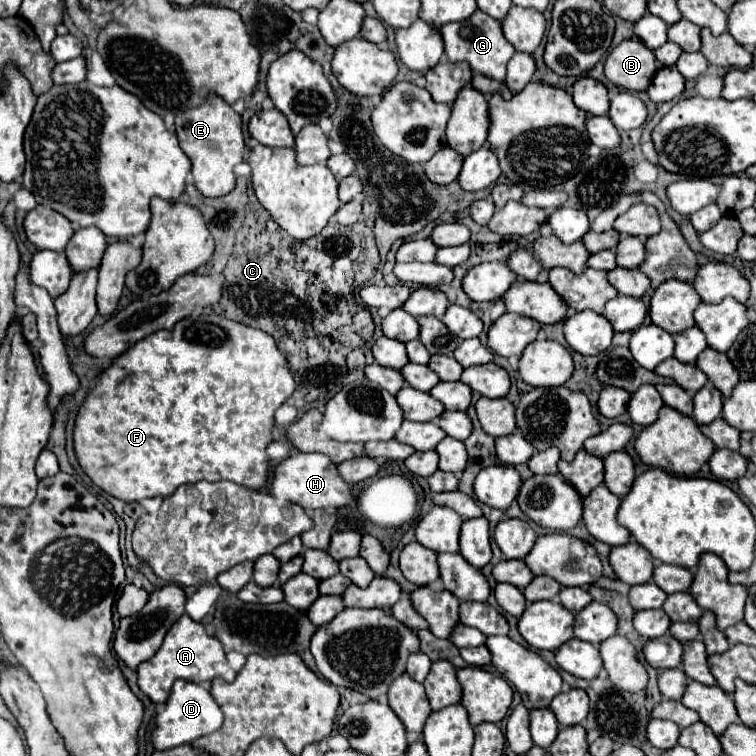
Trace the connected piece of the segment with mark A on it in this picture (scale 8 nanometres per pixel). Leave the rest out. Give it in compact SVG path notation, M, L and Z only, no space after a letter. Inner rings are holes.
M181 615L179 621L175 621L175 625L171 625L159 651L153 655L153 659L145 661L137 669L137 675L139 675L139 689L153 703L165 703L169 697L171 685L177 679L201 683L201 681L211 681L215 677L223 677L225 681L233 681L233 677L235 677L235 673L227 667L223 645L215 637L209 637L201 623L189 621L189 617L185 617L185 615Z

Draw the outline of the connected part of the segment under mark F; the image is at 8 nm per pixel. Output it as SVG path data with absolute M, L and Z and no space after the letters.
M197 311L191 317L185 317L177 321L177 325L169 331L153 333L153 337L145 337L145 341L139 341L137 345L129 347L125 353L121 353L105 371L101 371L95 387L87 393L73 427L73 449L77 455L77 461L81 469L91 477L91 481L101 487L105 493L121 499L121 501L141 501L145 497L169 497L179 485L185 483L197 483L197 481L219 481L227 479L237 485L259 489L265 485L267 479L267 455L265 447L273 441L271 427L275 425L275 411L287 401L287 397L293 393L295 381L293 375L287 369L287 361L281 355L281 351L275 345L275 339L269 337L269 333L253 327L245 327L237 321L229 321L225 317L219 317L211 311Z

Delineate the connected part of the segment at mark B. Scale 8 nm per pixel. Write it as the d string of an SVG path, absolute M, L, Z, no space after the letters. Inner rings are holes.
M637 37L621 41L605 59L605 77L627 91L647 91L657 69L653 51L641 45Z

